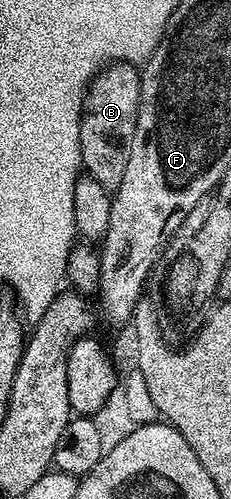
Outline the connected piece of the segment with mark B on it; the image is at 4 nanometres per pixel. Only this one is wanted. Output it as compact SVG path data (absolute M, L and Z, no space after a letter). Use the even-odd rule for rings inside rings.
M108 65L91 80L83 104L83 120L79 123L81 133L81 153L83 154L83 167L86 174L96 179L102 187L114 189L118 187L121 177L125 173L126 150L115 144L115 139L130 140L135 134L137 113L139 112L139 81L141 75L131 65Z

